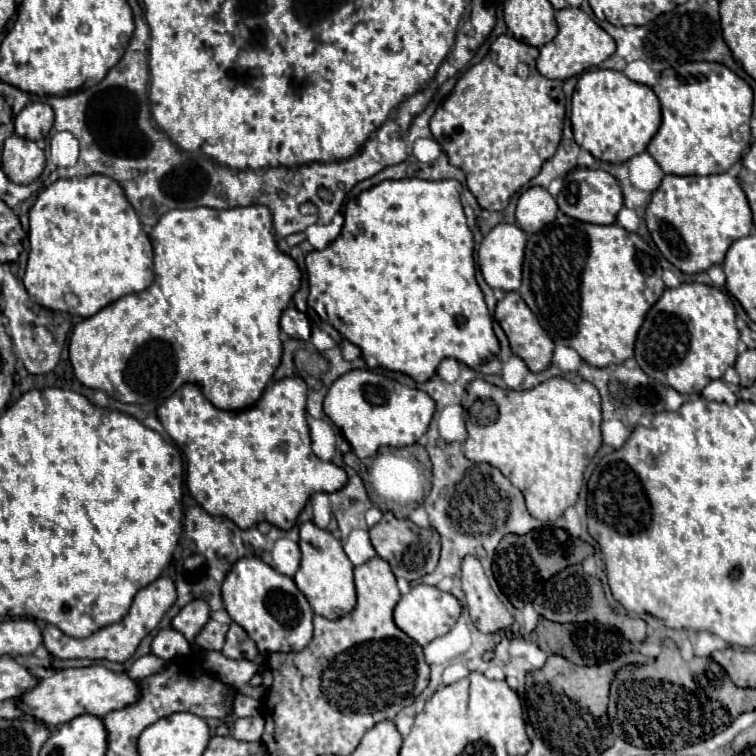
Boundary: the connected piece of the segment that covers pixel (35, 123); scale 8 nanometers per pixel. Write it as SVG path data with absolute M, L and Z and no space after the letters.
M32 102L32 104L28 104L14 118L16 134L22 136L22 138L28 138L28 140L34 140L34 142L38 142L38 140L48 136L50 128L52 128L52 122L54 122L54 112L44 102Z

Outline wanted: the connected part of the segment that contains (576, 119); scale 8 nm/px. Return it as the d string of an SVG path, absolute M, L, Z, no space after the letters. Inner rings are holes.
M588 70L580 76L574 96L572 96L572 108L570 108L570 120L574 130L574 140L580 148L588 150L594 158L602 162L628 162L638 152L644 152L652 136L660 128L660 102L652 88L632 82L622 72L616 70Z

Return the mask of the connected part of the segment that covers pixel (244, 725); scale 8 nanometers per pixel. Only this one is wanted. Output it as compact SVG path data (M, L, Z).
M250 716L250 718L236 718L232 736L236 740L244 742L260 742L260 736L264 732L264 718L262 716Z

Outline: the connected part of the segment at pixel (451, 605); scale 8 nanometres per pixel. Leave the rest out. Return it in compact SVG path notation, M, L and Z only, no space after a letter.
M445 579L438 582L436 586L429 584L418 584L414 586L406 596L400 598L400 602L394 608L394 622L400 630L404 630L412 640L416 640L420 646L426 646L428 642L432 642L438 636L444 636L446 632L452 630L452 626L456 624L458 616L462 612L460 602L445 592Z

